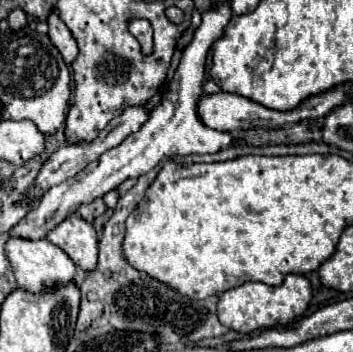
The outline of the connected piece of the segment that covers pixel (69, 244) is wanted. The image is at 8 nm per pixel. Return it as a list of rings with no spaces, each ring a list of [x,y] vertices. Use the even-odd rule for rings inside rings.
[[[68,215],[60,225],[48,231],[48,239],[58,245],[78,267],[94,271],[98,261],[98,237],[94,227],[80,215]]]

